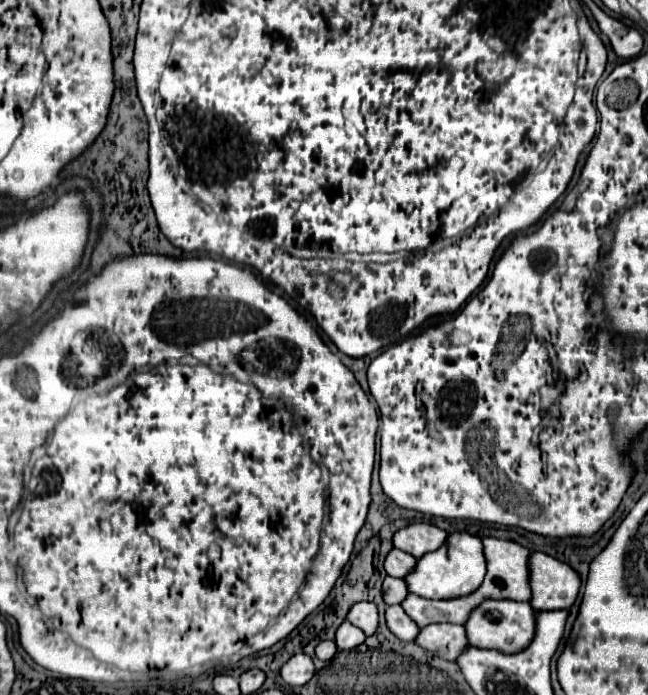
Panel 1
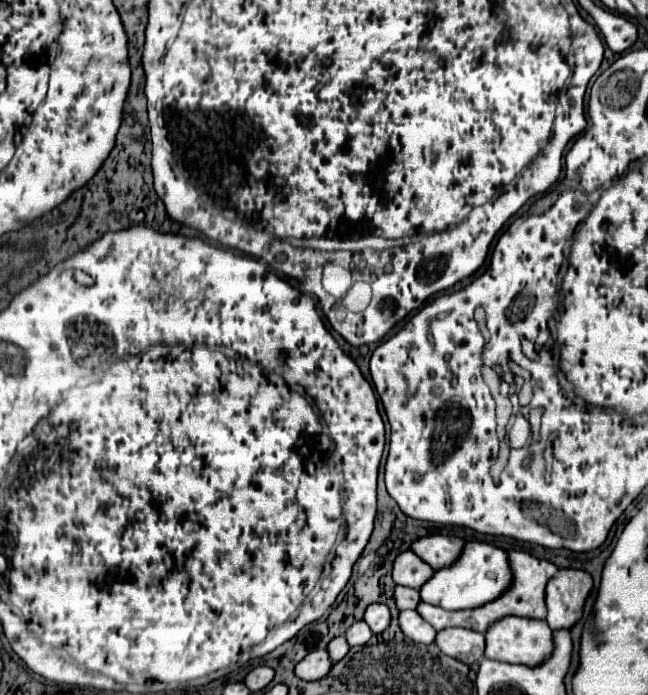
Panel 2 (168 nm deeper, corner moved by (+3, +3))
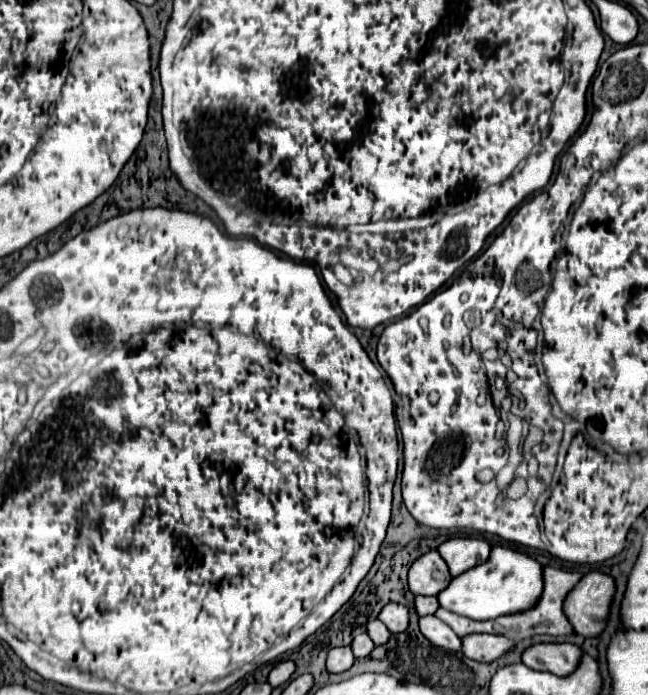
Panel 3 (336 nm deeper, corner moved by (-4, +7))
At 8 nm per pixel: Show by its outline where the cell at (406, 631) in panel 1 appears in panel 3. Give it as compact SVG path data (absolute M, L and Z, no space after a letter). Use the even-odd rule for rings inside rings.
M423 616L419 620L421 634L427 636L435 646L445 648L449 652L459 652L461 650L461 638L437 616Z

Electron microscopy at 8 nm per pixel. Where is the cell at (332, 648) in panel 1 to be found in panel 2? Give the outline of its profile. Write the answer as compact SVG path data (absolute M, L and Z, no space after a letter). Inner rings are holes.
M344 636L332 638L330 644L328 644L328 654L330 654L330 660L332 660L332 662L342 660L342 658L348 654L348 650L350 650L350 646L346 644L346 638L344 638Z

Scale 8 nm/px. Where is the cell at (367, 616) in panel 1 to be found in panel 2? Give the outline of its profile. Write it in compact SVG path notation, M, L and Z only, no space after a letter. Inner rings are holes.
M374 602L374 604L370 604L370 606L366 608L366 612L364 612L364 622L370 626L370 630L372 630L374 634L380 634L380 632L384 632L384 630L388 628L388 624L390 624L390 612L388 612L388 608L386 608L384 604Z

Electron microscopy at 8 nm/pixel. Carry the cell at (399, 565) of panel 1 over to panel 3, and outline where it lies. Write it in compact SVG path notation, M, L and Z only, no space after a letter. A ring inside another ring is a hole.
M435 550L417 558L409 570L409 588L415 596L437 596L449 586L449 582L449 568Z

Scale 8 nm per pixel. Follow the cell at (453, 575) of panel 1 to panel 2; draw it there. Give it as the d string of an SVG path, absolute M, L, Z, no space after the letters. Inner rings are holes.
M470 540L464 544L460 556L454 560L454 564L444 566L440 570L434 570L432 578L426 580L420 588L420 598L428 604L446 608L446 610L462 610L462 608L474 608L478 604L486 604L486 600L494 600L494 596L500 596L510 586L508 576L508 564L506 564L506 552L478 540Z

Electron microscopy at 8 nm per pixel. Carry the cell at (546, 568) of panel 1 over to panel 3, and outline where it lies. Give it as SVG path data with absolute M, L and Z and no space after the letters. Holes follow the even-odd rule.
M589 572L583 576L583 580L573 588L573 592L565 600L565 614L569 616L569 622L573 624L575 632L585 638L597 638L605 630L605 620L611 612L611 602L615 596L615 582L611 576L601 572Z

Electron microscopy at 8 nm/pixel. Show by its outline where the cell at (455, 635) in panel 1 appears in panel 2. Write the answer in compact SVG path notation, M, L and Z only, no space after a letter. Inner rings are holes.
M446 628L436 634L436 646L464 664L476 664L484 654L484 636L468 628Z

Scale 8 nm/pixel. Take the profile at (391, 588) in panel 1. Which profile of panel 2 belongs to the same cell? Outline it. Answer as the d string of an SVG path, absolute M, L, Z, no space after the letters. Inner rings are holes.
M396 586L394 588L394 602L396 602L396 608L398 610L414 610L416 604L420 602L420 596L418 596L418 590L414 588L406 588L406 586Z

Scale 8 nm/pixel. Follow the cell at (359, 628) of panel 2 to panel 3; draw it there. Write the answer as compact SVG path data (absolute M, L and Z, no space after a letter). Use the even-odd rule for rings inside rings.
M373 620L373 622L369 622L369 626L367 626L367 634L371 636L371 640L373 640L377 646L387 644L389 638L391 638L391 632L387 630L387 626L385 626L381 620Z

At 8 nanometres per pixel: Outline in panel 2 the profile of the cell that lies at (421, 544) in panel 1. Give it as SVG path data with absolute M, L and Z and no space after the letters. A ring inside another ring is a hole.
M428 534L418 538L416 542L412 542L412 550L426 560L434 570L448 566L454 562L454 558L458 558L458 554L462 552L464 540L458 536L444 536L444 534Z

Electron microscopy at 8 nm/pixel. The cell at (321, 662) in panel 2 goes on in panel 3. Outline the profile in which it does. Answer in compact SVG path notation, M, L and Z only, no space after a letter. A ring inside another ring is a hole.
M341 646L341 648L333 648L327 656L327 670L331 674L339 674L339 672L345 672L353 666L355 662L355 656L353 656L353 650L351 646Z

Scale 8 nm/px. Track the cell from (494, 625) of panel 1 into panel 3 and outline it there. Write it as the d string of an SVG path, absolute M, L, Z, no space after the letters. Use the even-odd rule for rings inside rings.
M563 642L563 644L535 644L523 652L523 664L541 670L541 672L551 672L555 676L569 676L577 670L581 662L583 650L575 644Z

